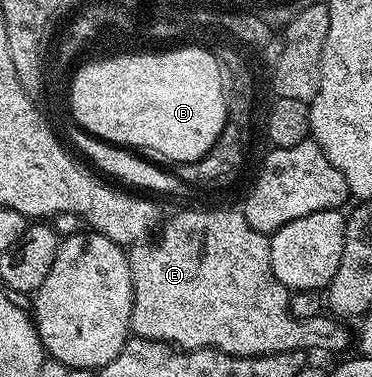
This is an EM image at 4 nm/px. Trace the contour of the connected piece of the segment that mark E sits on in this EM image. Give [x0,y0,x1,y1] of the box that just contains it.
[128,210,349,358]

